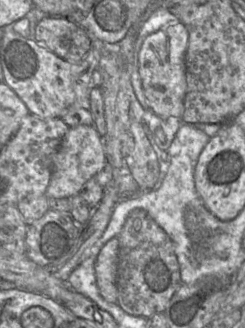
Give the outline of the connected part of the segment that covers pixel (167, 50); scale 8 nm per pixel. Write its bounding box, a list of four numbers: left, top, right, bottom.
[138,21,188,118]

